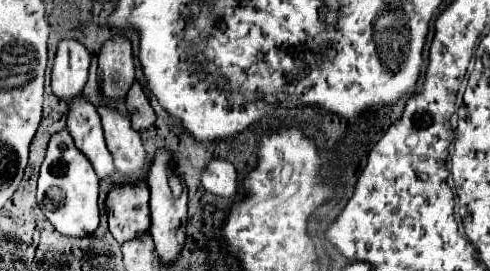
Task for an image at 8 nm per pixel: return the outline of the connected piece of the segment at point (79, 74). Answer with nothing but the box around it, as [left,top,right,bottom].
[52,40,88,102]

